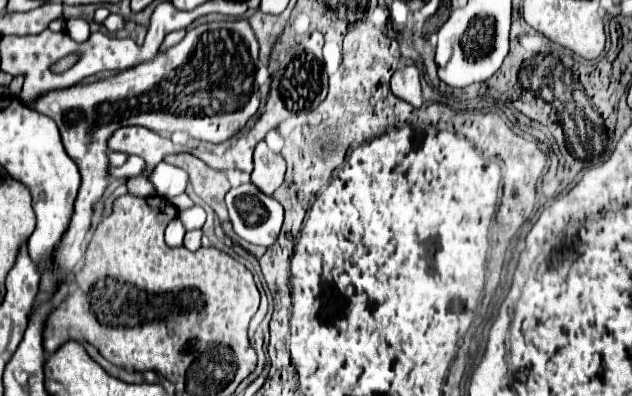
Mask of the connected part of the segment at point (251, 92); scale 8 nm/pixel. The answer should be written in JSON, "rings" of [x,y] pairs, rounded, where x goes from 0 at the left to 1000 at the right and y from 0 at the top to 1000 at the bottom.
{"rings":[[[394,45],[381,51],[356,51],[356,56],[331,56],[318,61],[296,81],[296,91],[271,116],[261,131],[252,131],[239,157],[229,157],[226,167],[217,167],[210,177],[185,182],[182,192],[160,197],[144,212],[119,212],[100,227],[81,227],[55,247],[49,263],[43,263],[52,278],[62,278],[65,288],[74,288],[87,303],[97,333],[97,354],[103,369],[103,384],[109,399],[122,414],[128,439],[128,470],[125,490],[119,500],[119,530],[112,545],[112,566],[106,571],[93,621],[84,631],[84,657],[74,667],[74,687],[65,697],[62,742],[55,753],[52,783],[55,788],[65,768],[78,768],[93,722],[109,717],[112,692],[119,687],[119,672],[131,652],[128,616],[138,596],[141,566],[144,566],[144,535],[150,505],[160,500],[169,465],[176,460],[169,444],[169,348],[188,323],[188,318],[229,318],[245,333],[277,333],[293,328],[312,354],[324,359],[356,359],[356,333],[366,333],[366,293],[400,293],[400,283],[410,268],[410,222],[403,222],[403,182],[410,157],[410,111],[400,86],[400,71],[394,61]]]}

